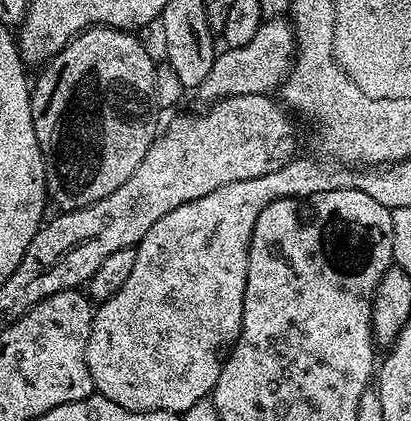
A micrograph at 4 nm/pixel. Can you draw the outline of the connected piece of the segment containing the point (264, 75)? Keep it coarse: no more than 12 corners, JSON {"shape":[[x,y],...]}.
{"shape":[[291,21],[215,55],[206,102],[273,93],[294,63]]}

